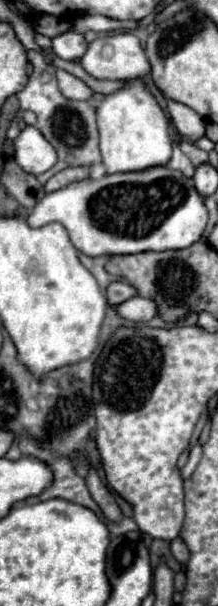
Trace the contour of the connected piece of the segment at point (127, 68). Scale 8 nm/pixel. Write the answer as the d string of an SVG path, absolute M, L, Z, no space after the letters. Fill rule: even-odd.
M131 33L95 39L79 63L95 79L129 81L149 77L151 69L139 39Z

